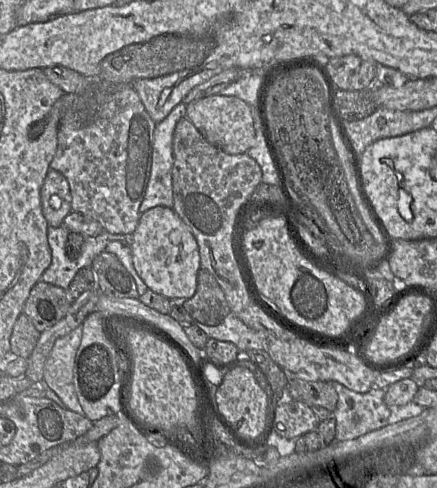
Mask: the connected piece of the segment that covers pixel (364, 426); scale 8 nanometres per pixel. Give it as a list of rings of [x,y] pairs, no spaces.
[[[326,381],[338,394],[333,411],[336,419],[335,439],[355,439],[388,425],[390,408],[384,401],[387,388],[372,387],[366,393],[352,391],[337,381]]]

